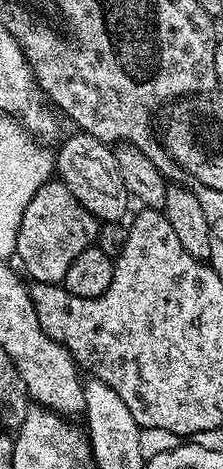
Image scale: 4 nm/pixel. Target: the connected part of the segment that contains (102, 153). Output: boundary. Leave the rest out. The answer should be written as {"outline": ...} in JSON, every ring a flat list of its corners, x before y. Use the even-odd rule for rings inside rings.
{"outline":[[74,133,54,152,55,171,58,182,66,185,69,193,93,213,93,217,103,223,117,223,124,217,129,204,129,196,117,169,114,150,97,137]]}

